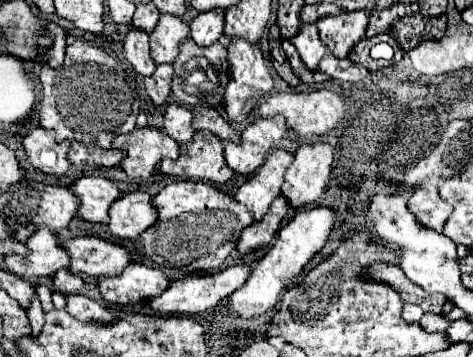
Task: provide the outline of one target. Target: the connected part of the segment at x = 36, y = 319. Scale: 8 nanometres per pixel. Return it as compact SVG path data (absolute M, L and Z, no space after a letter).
M37 296L33 300L33 304L31 304L31 308L27 310L27 316L29 316L31 328L33 328L31 334L39 334L39 330L43 328L43 310L41 310L41 304L39 304L39 298Z

